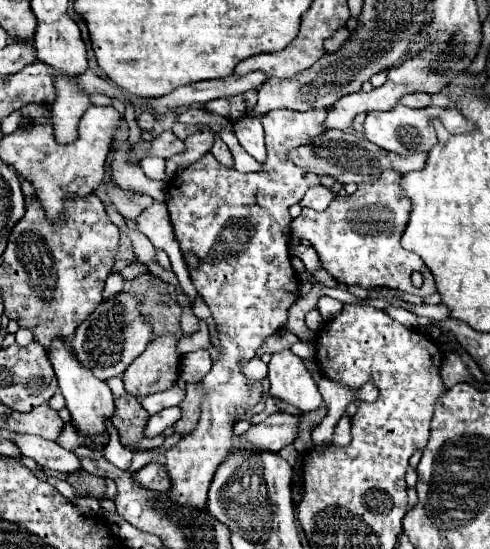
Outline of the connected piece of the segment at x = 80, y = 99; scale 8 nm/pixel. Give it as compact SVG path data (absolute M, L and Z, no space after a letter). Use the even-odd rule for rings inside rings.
M56 79L58 97L52 105L52 115L56 119L56 139L60 143L68 143L68 139L76 139L76 123L84 107L88 107L90 99L84 95L72 79Z

